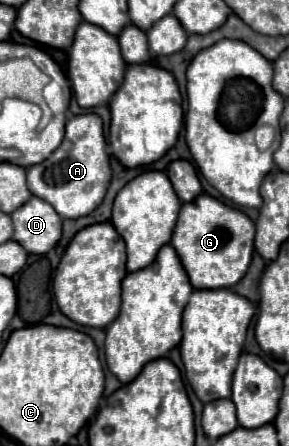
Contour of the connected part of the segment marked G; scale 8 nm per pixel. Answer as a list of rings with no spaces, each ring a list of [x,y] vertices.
[[[201,193],[197,199],[183,203],[171,245],[195,289],[221,289],[233,287],[245,275],[253,257],[253,237],[255,225],[243,211]]]

